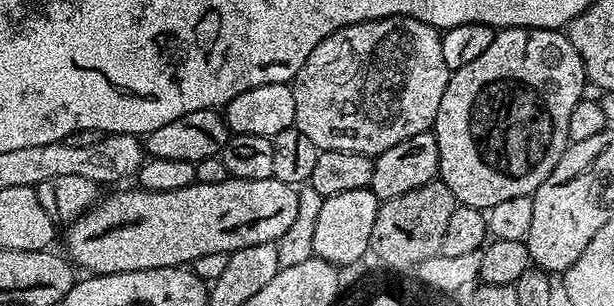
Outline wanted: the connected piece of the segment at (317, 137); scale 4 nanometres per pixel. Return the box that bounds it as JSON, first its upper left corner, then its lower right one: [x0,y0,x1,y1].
[292,16,452,158]

